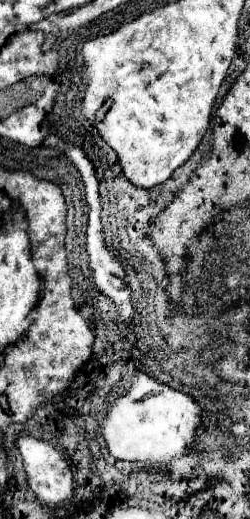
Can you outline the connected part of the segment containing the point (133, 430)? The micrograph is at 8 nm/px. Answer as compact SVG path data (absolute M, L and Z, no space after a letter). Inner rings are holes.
M138 369L138 373L129 381L129 387L116 395L110 411L106 413L106 419L102 423L102 437L114 459L148 461L160 467L162 463L182 457L192 449L198 425L200 405L194 399L144 375ZM140 377L144 399L140 399Z

